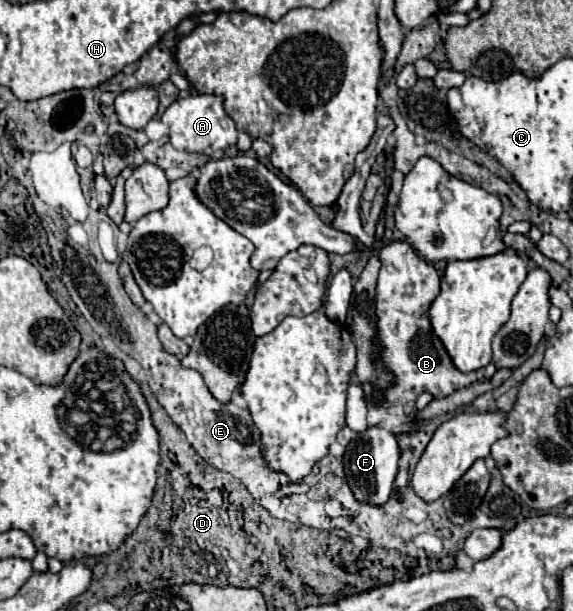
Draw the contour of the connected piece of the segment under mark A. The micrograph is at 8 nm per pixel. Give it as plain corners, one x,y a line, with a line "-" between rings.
189,96
189,98
177,98
163,114
163,122
169,124
169,140
173,148
185,150
185,152
197,152
213,156
215,152
221,152
235,144
237,140
237,128
231,116
223,108
221,96

